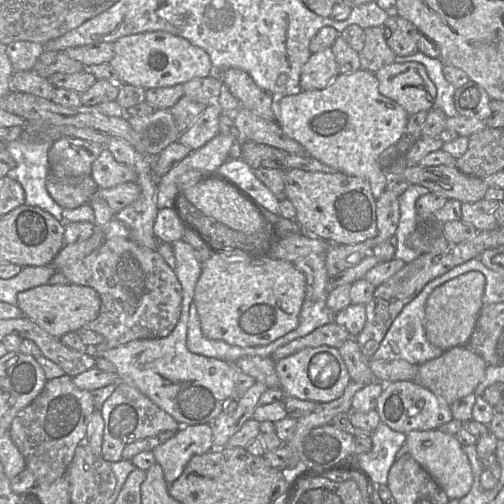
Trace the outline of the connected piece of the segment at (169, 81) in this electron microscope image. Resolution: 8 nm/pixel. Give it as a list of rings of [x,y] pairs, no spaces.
[[[169,32],[129,35],[116,40],[112,45],[114,57],[109,65],[123,84],[145,89],[170,87],[213,74],[211,59],[205,50]]]

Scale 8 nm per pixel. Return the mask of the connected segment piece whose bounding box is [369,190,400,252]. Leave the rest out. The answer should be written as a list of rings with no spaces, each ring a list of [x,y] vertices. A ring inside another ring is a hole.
[[[385,190],[376,199],[377,235],[370,240],[371,248],[384,242],[396,233],[400,219],[399,197],[393,192]]]

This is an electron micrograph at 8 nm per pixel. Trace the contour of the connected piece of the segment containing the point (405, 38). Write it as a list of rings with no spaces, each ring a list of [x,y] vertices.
[[[390,14],[382,25],[387,45],[396,56],[409,56],[418,52],[418,39],[421,33],[410,21],[397,14]]]

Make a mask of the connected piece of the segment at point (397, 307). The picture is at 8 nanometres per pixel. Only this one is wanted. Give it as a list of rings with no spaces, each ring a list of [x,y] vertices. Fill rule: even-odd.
[[[498,229],[480,231],[473,238],[458,244],[450,244],[441,253],[424,253],[413,261],[406,263],[397,273],[392,275],[385,282],[377,286],[371,300],[365,304],[366,322],[362,331],[354,337],[362,354],[369,360],[378,349],[394,319],[401,312],[403,307],[411,302],[431,280],[443,275],[452,268],[461,265],[472,258],[478,257],[497,245]]]

